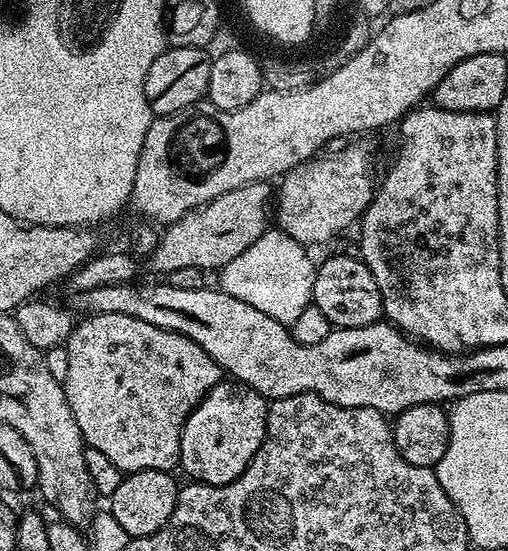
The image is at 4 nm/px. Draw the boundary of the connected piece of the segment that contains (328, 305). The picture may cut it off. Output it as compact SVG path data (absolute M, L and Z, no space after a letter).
M355 254L331 256L323 265L320 263L316 267L311 302L314 308L321 310L321 314L325 314L332 329L360 328L376 323L383 316L381 290L377 290L377 282L369 266L365 266Z

